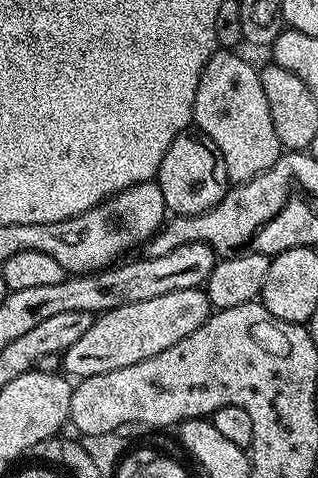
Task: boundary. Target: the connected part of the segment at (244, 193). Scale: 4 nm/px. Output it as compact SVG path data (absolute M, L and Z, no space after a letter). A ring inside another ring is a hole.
M269 169L263 171L258 177L252 177L250 181L234 184L226 192L225 198L219 203L215 203L215 207L211 207L206 213L200 213L194 217L170 216L161 228L145 242L144 256L167 255L167 251L175 251L175 247L195 243L195 239L189 239L189 237L211 239L211 243L215 243L215 247L217 245L221 247L221 255L227 255L227 247L245 239L251 231L255 231L255 227L259 223L263 223L267 217L271 217L271 213L275 211L275 207L281 199L281 193L275 193L271 181L265 181L263 175L269 175Z

